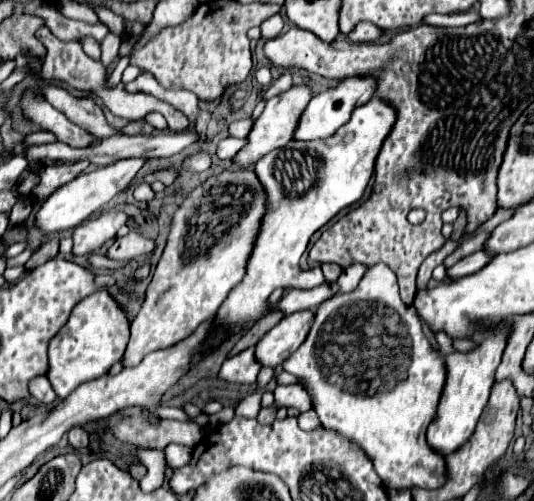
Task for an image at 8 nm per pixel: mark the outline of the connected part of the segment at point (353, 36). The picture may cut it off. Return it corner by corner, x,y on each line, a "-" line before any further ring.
360,21
360,23
348,33
348,39
354,41
354,43
370,43
370,41
376,41
380,35
382,35
382,29
378,29
374,23

